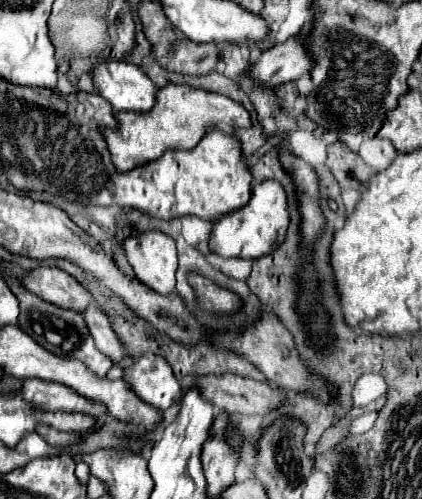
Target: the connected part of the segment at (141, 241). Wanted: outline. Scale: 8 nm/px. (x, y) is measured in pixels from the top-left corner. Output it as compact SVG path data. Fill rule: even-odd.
M150 230L138 232L124 242L126 258L134 270L134 276L162 296L174 294L176 286L176 244L170 236Z

